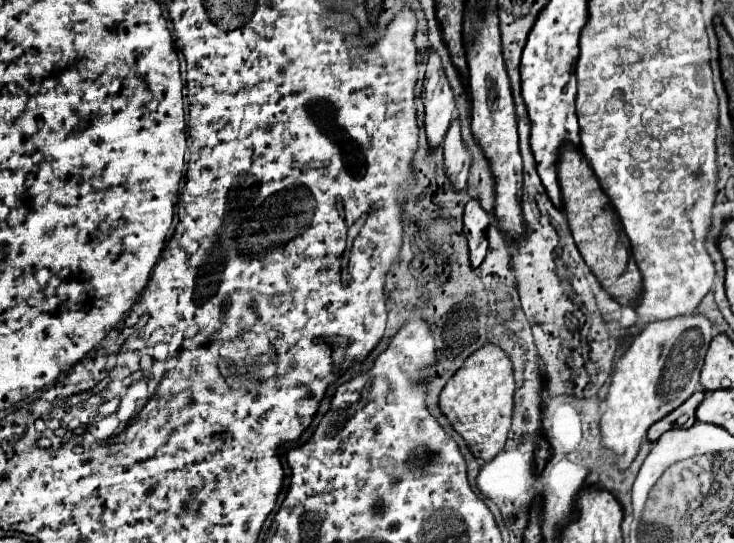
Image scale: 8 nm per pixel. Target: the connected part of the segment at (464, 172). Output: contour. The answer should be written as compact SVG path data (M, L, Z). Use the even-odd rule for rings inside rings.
M458 117L450 123L442 147L444 147L444 169L446 169L454 189L462 189L466 185L466 179L468 179L468 169L470 169L472 157L462 141Z

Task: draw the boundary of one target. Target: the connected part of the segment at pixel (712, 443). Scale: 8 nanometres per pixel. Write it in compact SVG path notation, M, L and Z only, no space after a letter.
M696 421L690 429L670 429L658 441L652 443L652 449L650 449L648 457L644 459L644 463L642 463L640 471L638 471L638 477L634 481L634 487L632 487L632 505L634 505L634 519L636 521L640 519L640 513L644 509L648 491L654 487L654 483L660 479L660 475L672 463L682 461L682 459L688 459L688 457L694 457L694 455L712 455L712 453L716 453L716 435L718 435L716 431L718 431L716 425Z

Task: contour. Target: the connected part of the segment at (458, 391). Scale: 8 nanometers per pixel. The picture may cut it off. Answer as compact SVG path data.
M486 343L476 353L472 353L444 385L440 393L440 409L452 427L464 437L470 451L476 457L490 461L504 447L514 409L512 361L502 351L502 347L496 343Z

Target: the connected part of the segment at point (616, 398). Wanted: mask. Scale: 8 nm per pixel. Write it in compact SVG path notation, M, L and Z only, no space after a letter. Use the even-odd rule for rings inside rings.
M690 313L666 321L654 321L632 341L618 371L612 375L606 409L600 419L604 447L618 455L616 463L620 469L626 469L632 463L648 427L664 417L664 413L682 405L684 399L698 389L702 361L712 337L708 317L702 313Z

